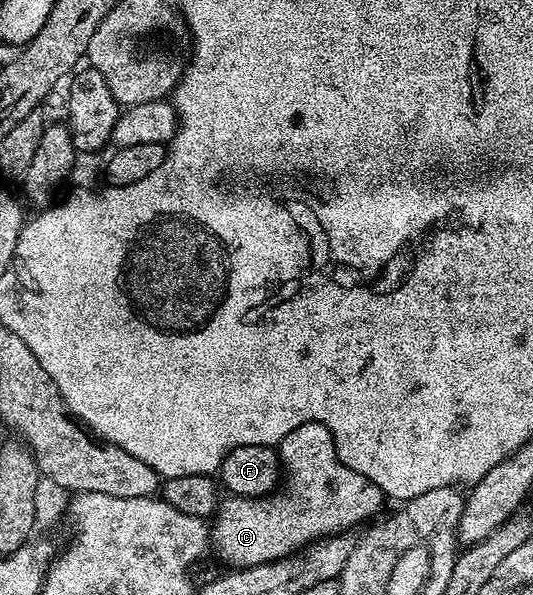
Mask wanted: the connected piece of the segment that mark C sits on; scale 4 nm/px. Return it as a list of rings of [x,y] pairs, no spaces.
[[[302,424],[297,426],[277,445],[277,455],[281,465],[282,484],[276,498],[227,498],[215,511],[213,523],[209,528],[209,544],[228,565],[231,570],[252,568],[258,564],[268,564],[286,556],[294,556],[300,550],[314,545],[316,542],[340,534],[350,533],[358,524],[366,525],[383,508],[385,497],[383,491],[365,478],[365,474],[357,474],[357,470],[349,470],[337,458],[337,450],[333,442],[333,434],[320,424]]]

